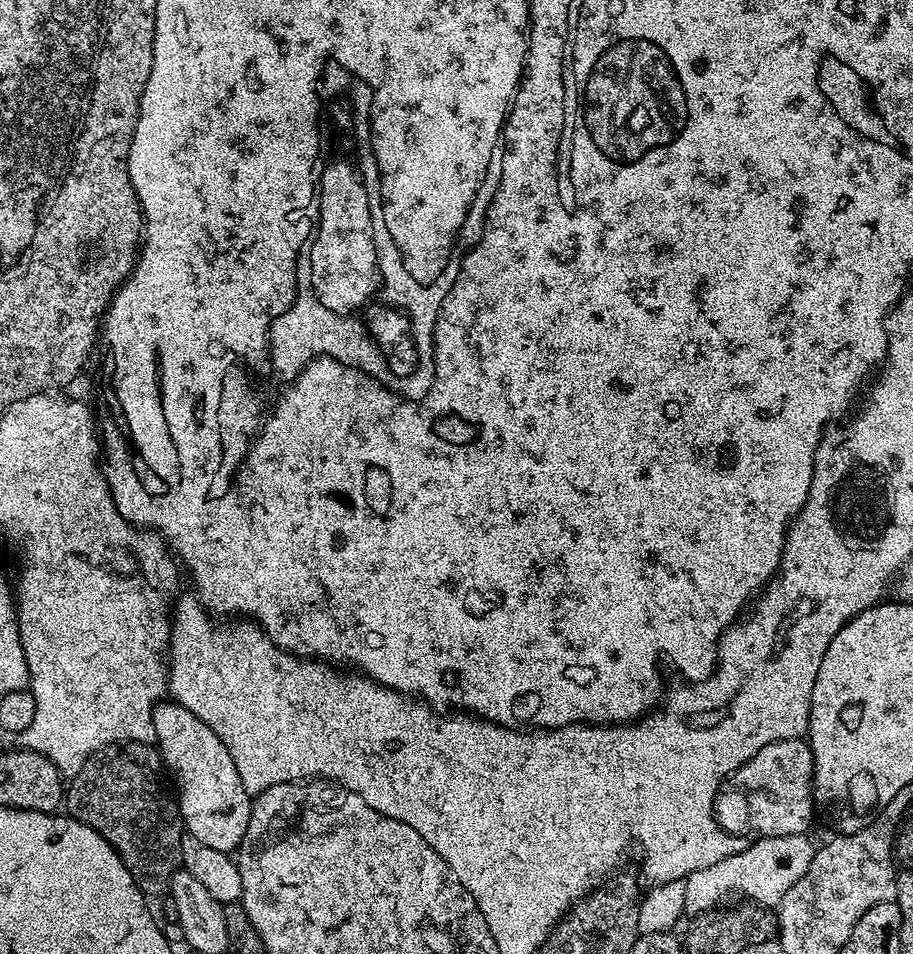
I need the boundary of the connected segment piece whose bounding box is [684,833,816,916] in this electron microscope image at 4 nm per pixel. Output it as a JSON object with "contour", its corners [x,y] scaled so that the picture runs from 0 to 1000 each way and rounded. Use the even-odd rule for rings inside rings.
{"contour":[[[882,873],[832,876],[828,878],[828,883],[823,882],[816,886],[813,892],[797,896],[780,908],[758,913],[754,919],[750,919],[750,957],[759,960],[792,949],[802,941],[801,937],[819,942],[834,951],[851,951],[855,941],[860,939],[861,933],[865,933],[887,910],[894,887],[886,878],[887,876]]]}

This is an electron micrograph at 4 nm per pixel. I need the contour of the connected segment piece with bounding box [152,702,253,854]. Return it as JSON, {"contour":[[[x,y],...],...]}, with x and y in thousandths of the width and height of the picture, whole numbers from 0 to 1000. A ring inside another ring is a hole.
{"contour":[[[175,736],[166,746],[169,753],[170,779],[173,781],[175,795],[181,806],[193,817],[191,830],[195,835],[197,856],[207,877],[210,876],[220,885],[220,890],[229,893],[257,894],[262,890],[265,878],[269,874],[269,862],[274,862],[274,849],[277,835],[265,824],[265,816],[261,816],[261,806],[256,803],[256,795],[252,795],[252,786],[243,782],[243,774],[221,757],[208,744],[204,744],[192,736]]]}

